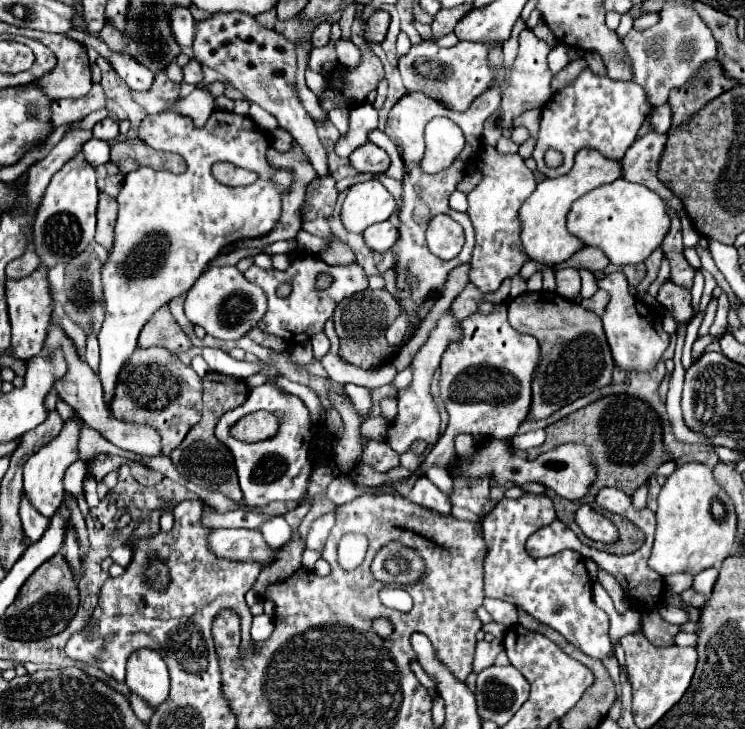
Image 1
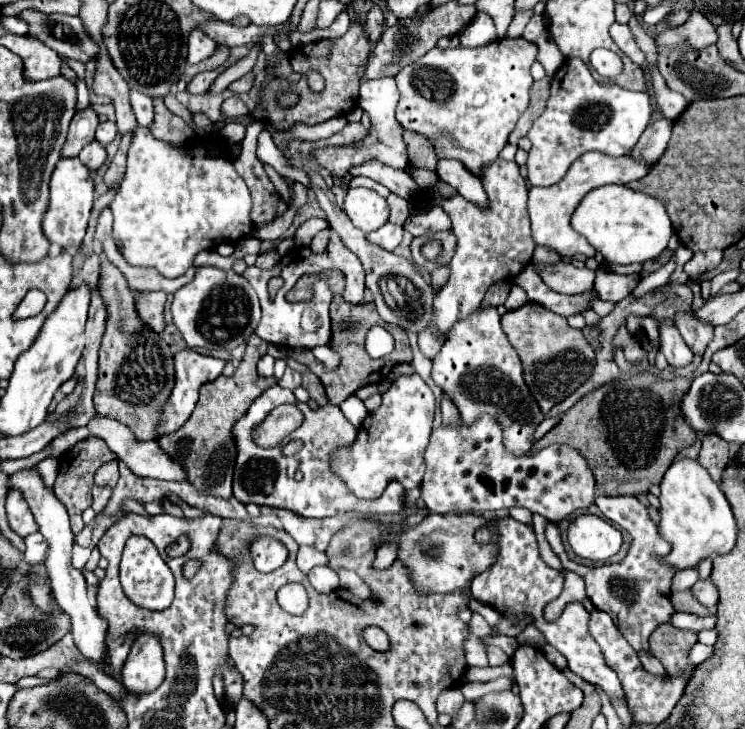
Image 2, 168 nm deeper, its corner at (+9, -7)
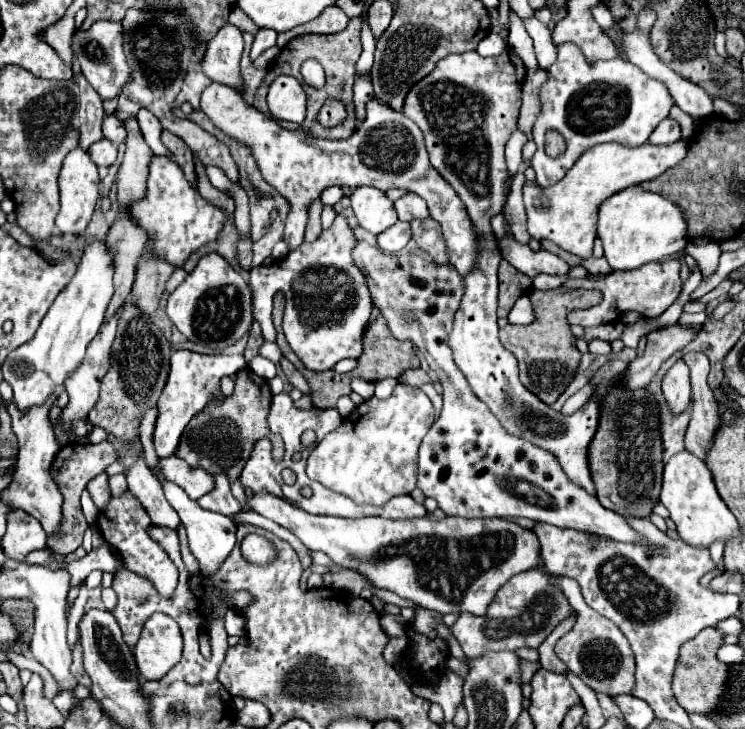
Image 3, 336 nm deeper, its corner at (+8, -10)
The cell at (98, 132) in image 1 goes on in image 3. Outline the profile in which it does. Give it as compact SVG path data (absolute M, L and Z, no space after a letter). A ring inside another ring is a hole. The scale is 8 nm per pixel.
M106 116L104 124L102 124L102 134L104 138L108 138L112 144L120 144L126 138L126 130L122 126L122 122L114 116Z

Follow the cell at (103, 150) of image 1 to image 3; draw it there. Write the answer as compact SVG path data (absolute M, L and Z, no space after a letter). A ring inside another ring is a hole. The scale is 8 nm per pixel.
M102 138L100 142L94 142L90 148L88 148L88 156L92 158L92 162L96 166L110 166L114 164L116 160L116 146L112 142L108 142L106 138Z

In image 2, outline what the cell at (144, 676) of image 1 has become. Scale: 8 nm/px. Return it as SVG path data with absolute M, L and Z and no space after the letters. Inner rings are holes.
M141 633L123 665L123 685L127 691L153 691L163 683L165 661L163 647L157 635Z

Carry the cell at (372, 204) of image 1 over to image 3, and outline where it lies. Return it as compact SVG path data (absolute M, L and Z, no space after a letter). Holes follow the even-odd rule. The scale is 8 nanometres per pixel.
M360 186L352 192L350 200L352 200L352 210L358 218L358 224L372 234L380 234L382 230L390 228L398 220L394 204L386 198L382 190Z

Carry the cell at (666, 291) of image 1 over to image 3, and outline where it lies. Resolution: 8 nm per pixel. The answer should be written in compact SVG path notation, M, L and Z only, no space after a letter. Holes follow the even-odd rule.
M676 360L676 364L668 370L662 380L662 392L672 412L684 412L690 400L690 382L688 382L688 366L684 360Z

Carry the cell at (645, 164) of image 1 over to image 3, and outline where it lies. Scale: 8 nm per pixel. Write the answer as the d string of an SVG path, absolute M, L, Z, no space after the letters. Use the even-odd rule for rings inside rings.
M664 118L648 138L648 142L656 144L656 146L664 146L664 144L676 142L676 140L680 140L680 126L678 126L678 122L674 122L670 118Z

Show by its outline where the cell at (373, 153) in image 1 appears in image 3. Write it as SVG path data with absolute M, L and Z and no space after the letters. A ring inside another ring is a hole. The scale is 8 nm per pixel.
M406 192L402 198L398 198L394 202L394 206L398 210L398 218L404 220L404 222L410 222L414 218L426 218L428 216L426 202L418 194L412 194L412 192Z

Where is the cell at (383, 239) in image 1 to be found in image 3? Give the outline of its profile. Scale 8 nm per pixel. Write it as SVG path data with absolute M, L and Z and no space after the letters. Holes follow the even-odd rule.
M396 222L388 230L380 232L376 236L376 242L378 242L378 248L384 252L398 252L408 244L410 238L412 238L410 224L408 222Z

